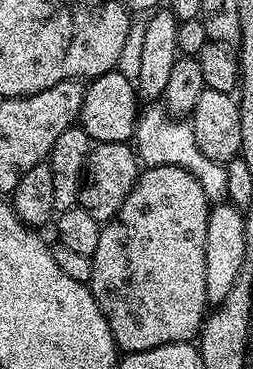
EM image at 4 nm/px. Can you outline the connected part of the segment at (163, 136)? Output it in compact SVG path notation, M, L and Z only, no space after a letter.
M149 105L138 114L133 136L133 145L138 158L146 166L178 166L198 179L207 195L207 201L221 203L226 200L226 166L208 159L199 150L192 126L185 121L171 116L162 106Z

